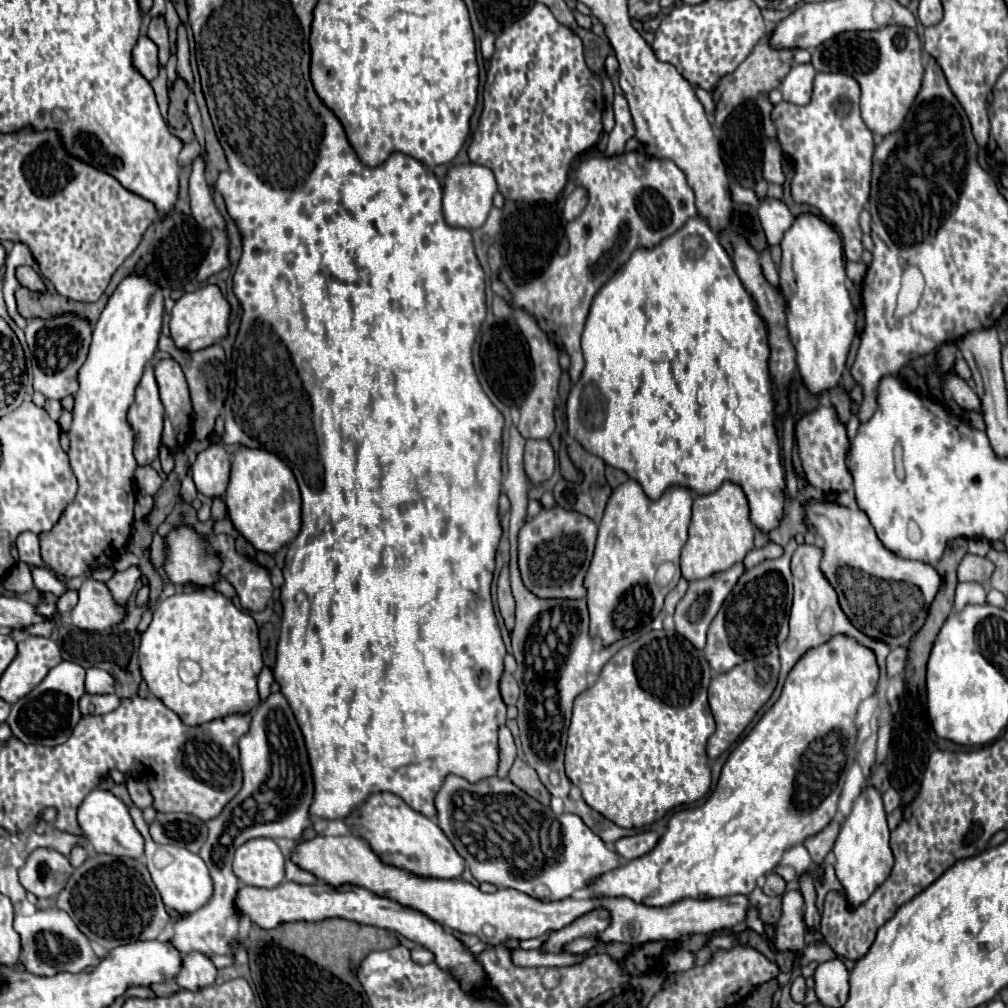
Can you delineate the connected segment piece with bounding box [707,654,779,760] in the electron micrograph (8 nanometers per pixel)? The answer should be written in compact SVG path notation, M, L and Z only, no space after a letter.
M769 654L761 660L745 660L743 664L731 668L725 674L717 674L709 684L709 706L717 724L715 734L707 742L707 756L715 760L719 754L723 754L731 744L737 742L741 732L747 728L747 724L755 718L759 708L769 700L777 686L777 674L779 674L779 656Z

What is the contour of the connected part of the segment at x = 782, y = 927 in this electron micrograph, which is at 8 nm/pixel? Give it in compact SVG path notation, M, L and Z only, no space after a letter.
M801 892L783 894L783 912L777 922L775 948L791 950L797 956L803 956L805 950L805 922L803 922L803 896Z

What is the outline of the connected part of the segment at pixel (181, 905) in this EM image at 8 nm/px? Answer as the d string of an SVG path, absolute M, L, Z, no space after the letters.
M131 806L129 808L137 828L141 828L141 834L145 836L145 858L147 858L147 868L151 872L151 878L157 886L157 890L161 892L161 898L165 900L165 906L167 908L173 908L177 910L179 914L191 914L195 912L197 908L201 908L203 904L207 904L209 896L213 894L213 880L211 880L211 874L205 866L205 862L201 860L199 854L195 852L189 852L187 848L179 848L179 846L163 846L163 844L157 844L149 838L149 832L147 832L147 824L143 822L143 814L137 806Z

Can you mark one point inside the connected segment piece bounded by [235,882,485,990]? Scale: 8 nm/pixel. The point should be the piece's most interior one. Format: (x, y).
(288, 902)

